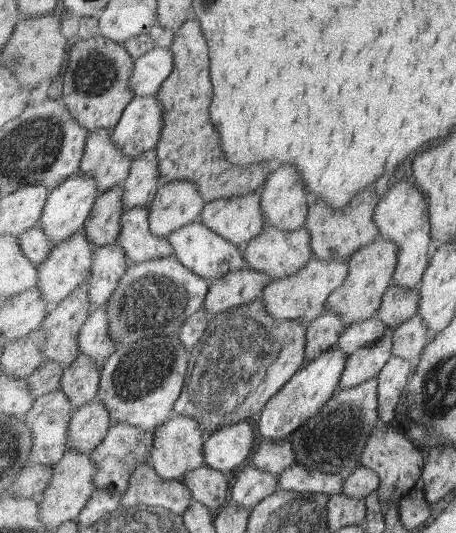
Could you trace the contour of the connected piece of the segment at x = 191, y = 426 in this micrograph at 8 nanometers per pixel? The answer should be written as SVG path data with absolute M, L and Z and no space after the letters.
M174 415L156 429L150 462L165 480L183 479L188 472L206 465L205 434L202 424L195 417Z

